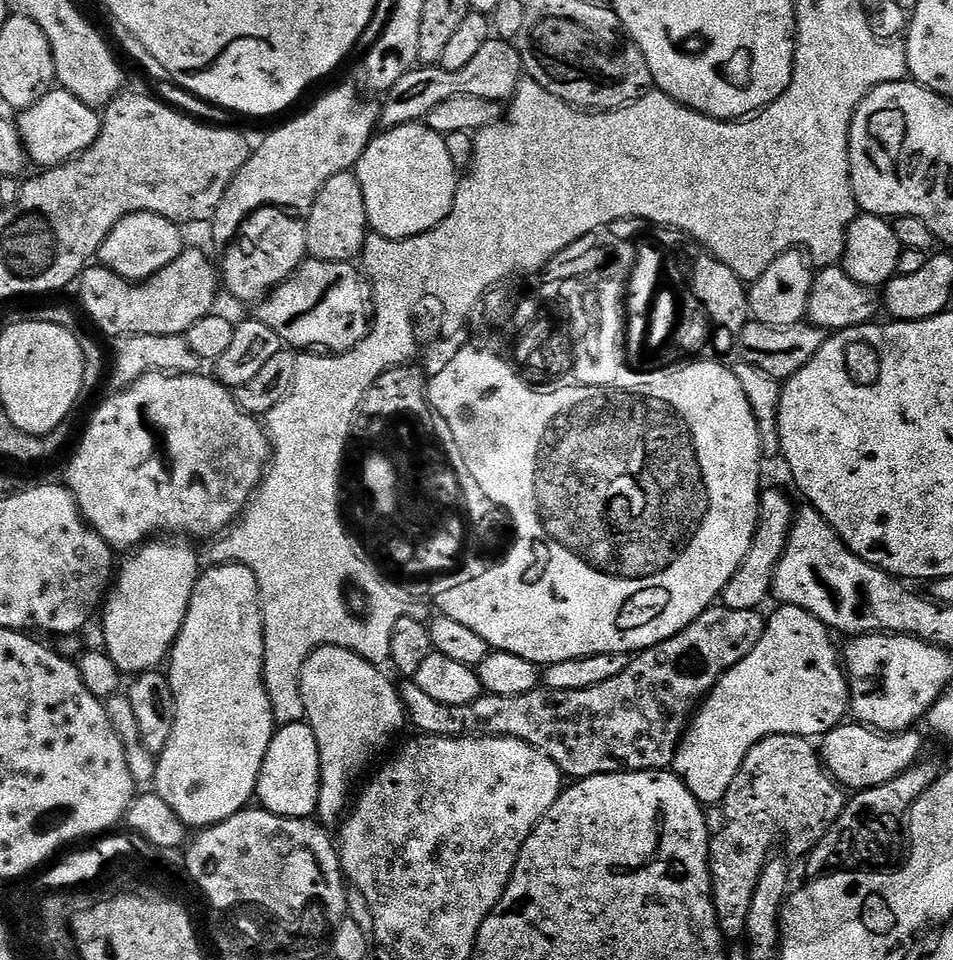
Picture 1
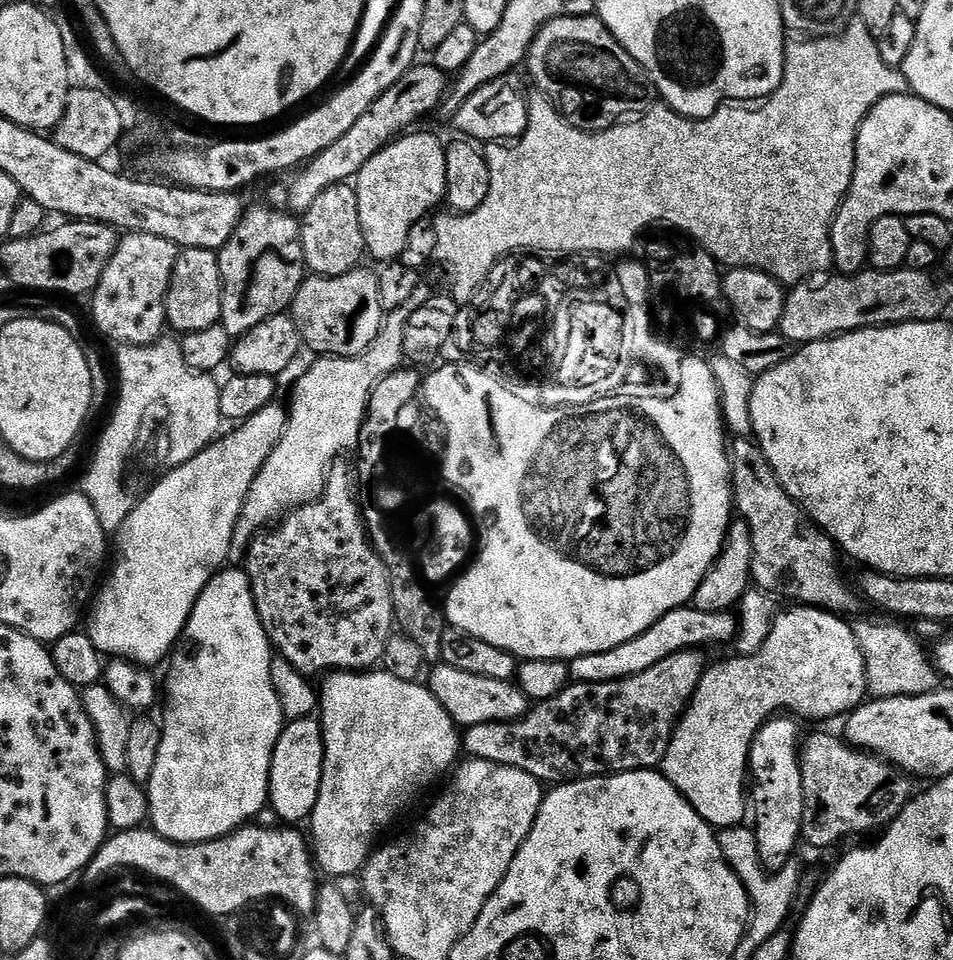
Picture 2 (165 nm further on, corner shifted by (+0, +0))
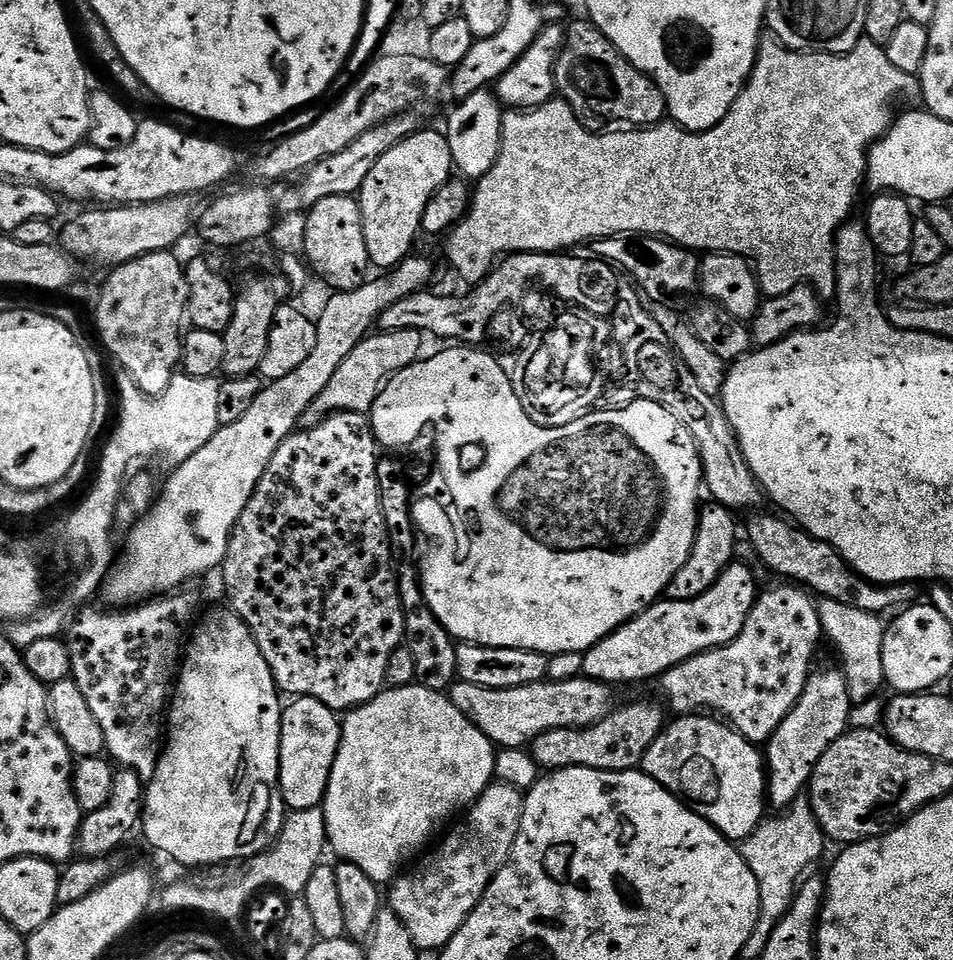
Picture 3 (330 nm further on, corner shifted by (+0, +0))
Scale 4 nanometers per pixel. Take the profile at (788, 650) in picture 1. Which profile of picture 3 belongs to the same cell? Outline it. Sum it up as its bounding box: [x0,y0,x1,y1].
[642,714,766,841]

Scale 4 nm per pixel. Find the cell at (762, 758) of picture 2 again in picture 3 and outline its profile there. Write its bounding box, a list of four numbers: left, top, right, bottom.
[766,667,853,810]

